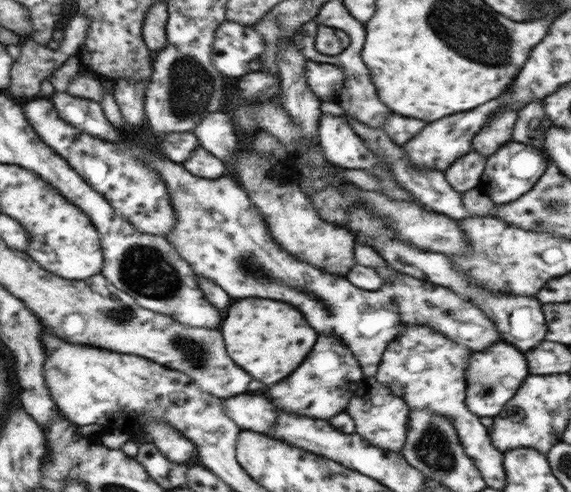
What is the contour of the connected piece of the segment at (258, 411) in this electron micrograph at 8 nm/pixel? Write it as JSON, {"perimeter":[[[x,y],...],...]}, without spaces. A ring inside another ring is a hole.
{"perimeter":[[[241,394],[233,396],[225,402],[225,412],[243,431],[255,431],[269,435],[269,430],[275,426],[277,412],[275,406],[263,396]]]}

